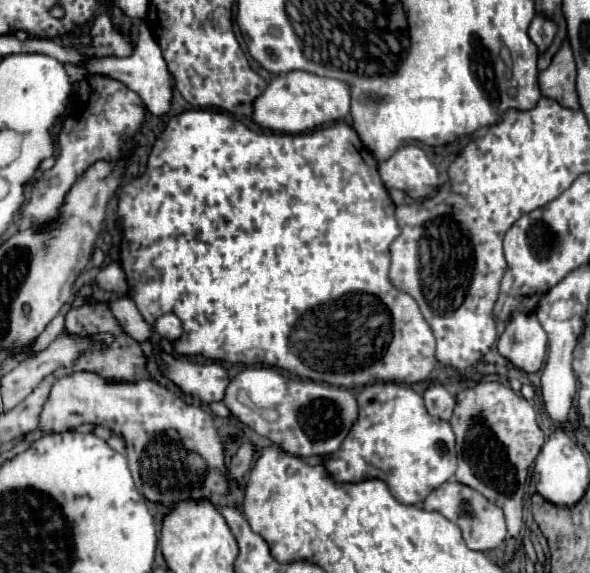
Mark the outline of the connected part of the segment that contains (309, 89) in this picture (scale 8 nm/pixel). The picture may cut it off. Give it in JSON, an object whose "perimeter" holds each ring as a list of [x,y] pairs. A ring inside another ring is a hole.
{"perimeter":[[[289,71],[273,77],[269,87],[253,105],[253,119],[265,129],[281,133],[303,133],[325,123],[341,121],[349,115],[351,85],[339,79],[319,77],[307,71]]]}

